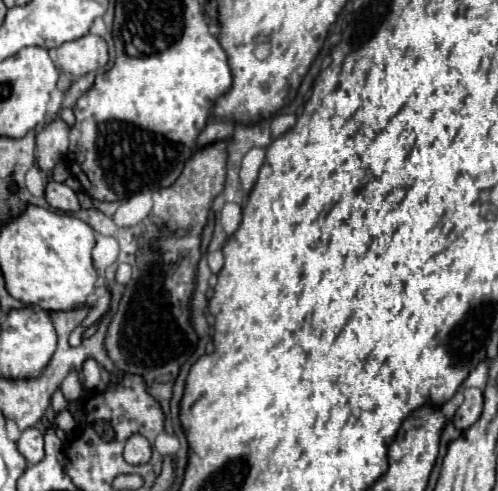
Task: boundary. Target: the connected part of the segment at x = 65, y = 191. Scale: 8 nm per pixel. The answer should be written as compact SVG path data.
M50 180L46 184L44 198L46 198L46 202L52 208L58 208L62 212L76 212L76 210L80 210L80 204L78 204L78 198L76 198L74 190L68 188L66 184L60 184L60 182Z

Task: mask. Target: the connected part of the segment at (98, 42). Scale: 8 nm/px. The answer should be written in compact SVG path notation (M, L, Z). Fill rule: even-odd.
M86 34L78 40L64 42L56 50L56 66L76 78L106 66L106 62L108 62L106 42L94 34Z

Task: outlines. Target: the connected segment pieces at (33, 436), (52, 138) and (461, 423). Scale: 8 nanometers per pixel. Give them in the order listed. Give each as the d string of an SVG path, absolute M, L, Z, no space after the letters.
M26 428L16 446L28 464L38 464L44 458L44 434L38 428Z
M62 118L48 122L36 136L38 166L50 172L68 154L68 126Z
M466 388L464 390L464 402L454 414L454 426L458 430L470 428L480 418L480 412L482 412L482 390Z

